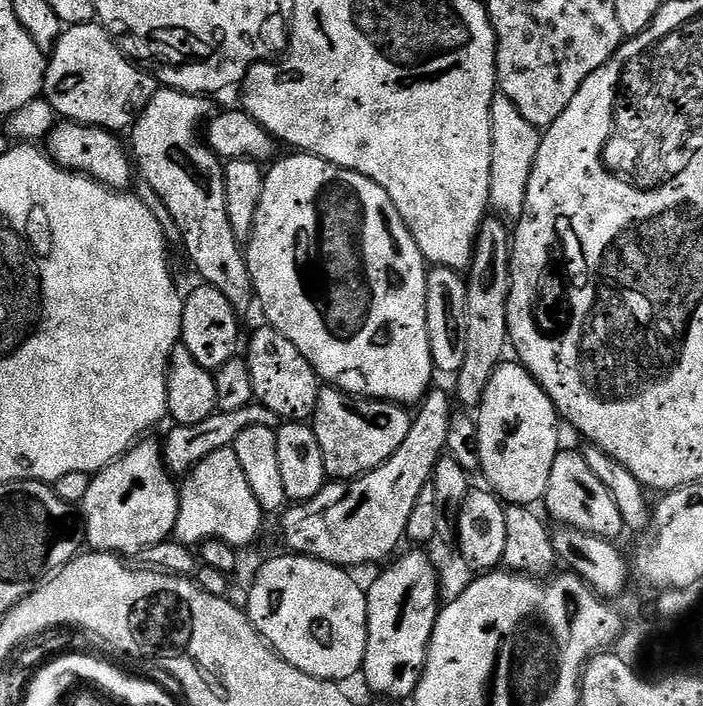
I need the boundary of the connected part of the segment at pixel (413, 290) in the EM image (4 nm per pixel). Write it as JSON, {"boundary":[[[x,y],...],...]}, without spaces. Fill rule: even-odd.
{"boundary":[[[288,155],[292,156],[286,157],[285,160],[277,159],[264,173],[262,202],[258,202],[258,214],[254,218],[252,238],[246,244],[248,269],[252,275],[252,286],[258,308],[260,304],[265,318],[268,319],[265,321],[271,327],[278,329],[286,338],[290,338],[290,342],[294,342],[294,346],[298,346],[298,354],[302,354],[302,358],[310,362],[310,366],[325,385],[339,388],[350,396],[369,400],[388,400],[391,404],[401,406],[419,405],[424,395],[433,387],[434,369],[426,326],[426,282],[429,269],[426,267],[424,255],[418,250],[416,239],[410,234],[406,222],[402,222],[386,190],[382,190],[382,186],[378,186],[370,178],[340,168],[317,156]]]}

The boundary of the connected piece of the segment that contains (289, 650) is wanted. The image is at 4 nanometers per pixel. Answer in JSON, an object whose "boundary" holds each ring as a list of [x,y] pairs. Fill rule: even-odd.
{"boundary":[[[283,554],[268,560],[260,568],[248,592],[246,615],[256,631],[290,666],[319,680],[345,682],[364,667],[368,637],[368,598],[363,587],[356,585],[351,571],[316,560],[312,556]]]}

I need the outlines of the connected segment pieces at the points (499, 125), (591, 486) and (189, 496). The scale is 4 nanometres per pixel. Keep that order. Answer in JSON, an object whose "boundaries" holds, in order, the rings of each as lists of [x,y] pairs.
{"boundaries":[[[[502,94],[492,97],[490,106],[490,126],[492,127],[492,161],[490,162],[490,204],[496,208],[501,217],[508,222],[516,222],[523,212],[523,203],[526,202],[526,190],[530,182],[530,172],[534,170],[534,162],[538,158],[538,146],[540,145],[541,129],[535,128],[526,118],[522,118],[522,110],[510,102]]],[[[562,450],[554,458],[554,470],[550,470],[550,486],[542,501],[543,507],[548,507],[550,515],[560,526],[577,528],[595,536],[616,538],[619,532],[625,531],[622,514],[618,514],[618,502],[602,486],[602,481],[595,476],[594,470],[586,466],[583,455],[579,451]]],[[[232,447],[214,450],[214,454],[202,458],[183,480],[179,485],[180,505],[174,533],[181,544],[199,546],[205,540],[220,540],[240,550],[259,534],[266,513],[258,506],[258,498],[254,498],[254,490],[250,490],[250,482],[246,482]]]]}

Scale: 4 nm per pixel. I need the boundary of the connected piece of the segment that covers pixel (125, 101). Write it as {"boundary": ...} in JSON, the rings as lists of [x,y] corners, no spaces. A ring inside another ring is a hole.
{"boundary":[[[98,22],[69,25],[61,33],[48,61],[41,95],[59,117],[71,123],[111,132],[129,129],[160,88],[156,78],[129,60],[112,34]]]}

